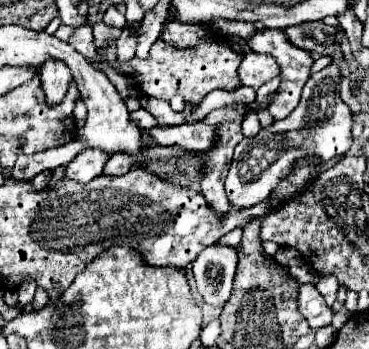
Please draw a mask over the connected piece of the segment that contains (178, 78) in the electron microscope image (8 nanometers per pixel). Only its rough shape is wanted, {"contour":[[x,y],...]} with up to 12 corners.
{"contour":[[158,38],[150,58],[116,64],[142,94],[200,104],[242,86],[242,54],[216,38],[176,50]]}

